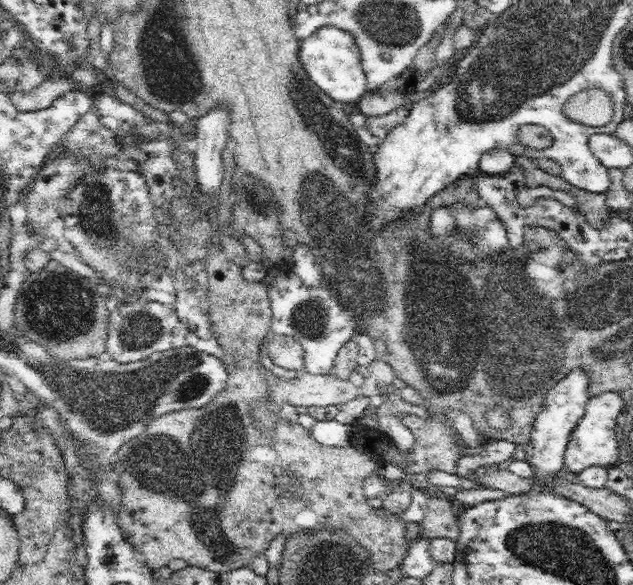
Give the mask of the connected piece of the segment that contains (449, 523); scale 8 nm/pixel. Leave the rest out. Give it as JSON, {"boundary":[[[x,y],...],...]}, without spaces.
{"boundary":[[[439,499],[439,507],[433,505],[435,515],[427,509],[427,515],[421,522],[421,531],[417,537],[435,539],[435,537],[445,537],[447,539],[458,541],[461,535],[459,528],[459,519],[451,511],[451,503],[447,499]]]}

